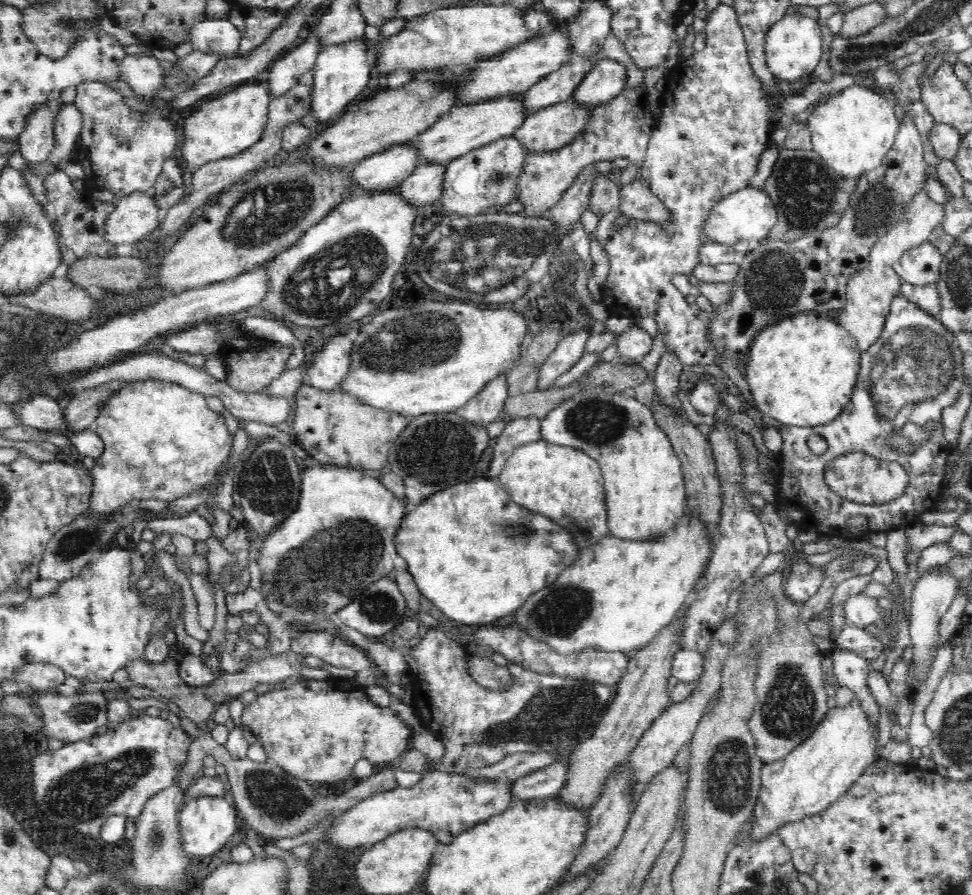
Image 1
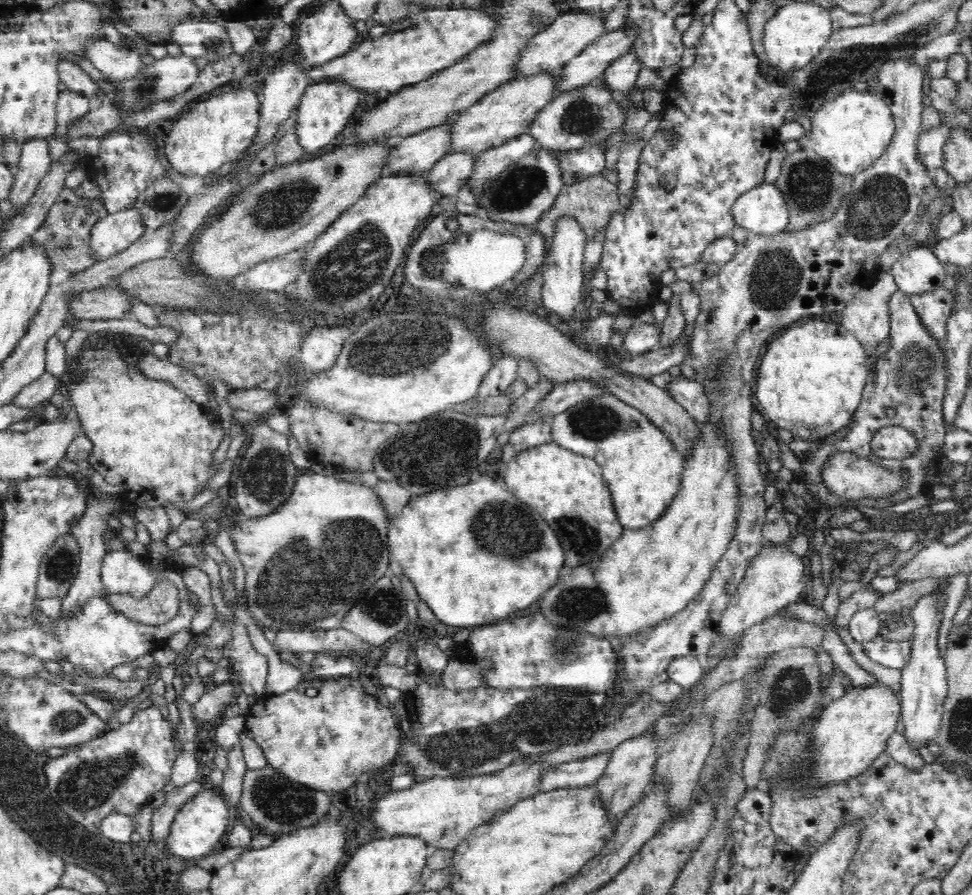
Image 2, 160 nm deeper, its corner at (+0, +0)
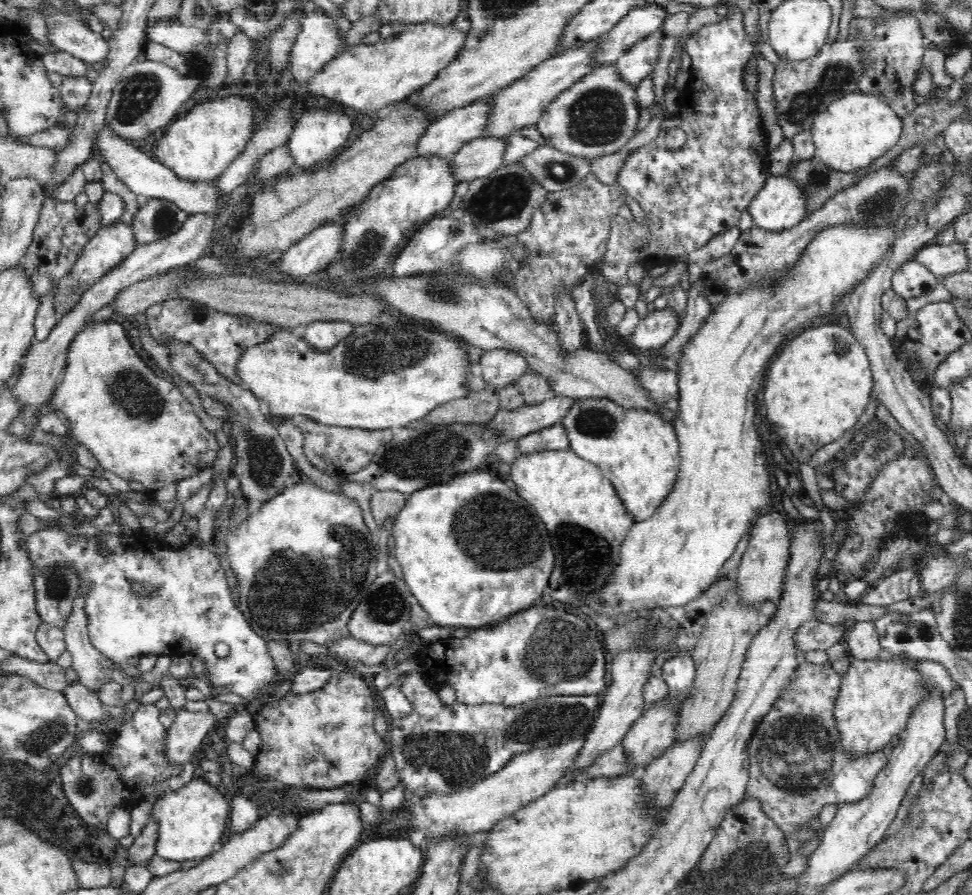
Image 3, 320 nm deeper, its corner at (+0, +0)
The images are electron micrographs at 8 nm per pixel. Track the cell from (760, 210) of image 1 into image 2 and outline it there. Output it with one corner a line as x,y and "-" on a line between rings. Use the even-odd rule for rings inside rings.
763,183
740,194
729,213
734,224
748,234
772,236
784,231
788,222
784,197
774,184

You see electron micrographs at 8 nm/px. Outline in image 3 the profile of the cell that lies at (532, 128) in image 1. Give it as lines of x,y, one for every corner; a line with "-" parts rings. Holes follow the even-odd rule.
604,66
590,71
561,92
542,113
537,128
550,147
572,156
594,160
616,154
634,138
639,111
636,87
622,80
615,66

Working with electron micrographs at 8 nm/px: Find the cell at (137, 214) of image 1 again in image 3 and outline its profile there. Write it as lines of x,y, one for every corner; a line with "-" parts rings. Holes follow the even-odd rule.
118,220
112,224
91,229
80,259
64,283
74,285
74,287
88,288
88,286
102,278
104,274
110,273
114,268
122,264
137,246
133,224
126,224
126,222

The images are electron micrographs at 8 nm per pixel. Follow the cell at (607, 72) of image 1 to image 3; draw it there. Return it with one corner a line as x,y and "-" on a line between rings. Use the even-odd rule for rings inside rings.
658,30
648,38
640,40
631,46
615,64
618,76
628,84
638,87
638,84
650,76
656,66
660,52
662,31

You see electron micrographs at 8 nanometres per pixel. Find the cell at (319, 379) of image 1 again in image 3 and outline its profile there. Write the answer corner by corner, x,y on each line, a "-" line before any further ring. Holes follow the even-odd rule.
316,321
306,326
303,339
316,352
326,354
352,334
354,325
342,321

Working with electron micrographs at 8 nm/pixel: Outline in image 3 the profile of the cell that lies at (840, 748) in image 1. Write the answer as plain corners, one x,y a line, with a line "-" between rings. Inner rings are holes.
849,656
850,667
842,676
841,689
833,708
839,744
850,759
884,751
894,736
899,736
914,707
923,697
926,680
899,658
862,660

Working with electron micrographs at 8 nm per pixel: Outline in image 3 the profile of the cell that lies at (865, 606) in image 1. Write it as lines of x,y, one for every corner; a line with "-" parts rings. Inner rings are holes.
872,620
853,622
844,638
849,654
854,658
870,660
881,658
884,649
879,640
878,630

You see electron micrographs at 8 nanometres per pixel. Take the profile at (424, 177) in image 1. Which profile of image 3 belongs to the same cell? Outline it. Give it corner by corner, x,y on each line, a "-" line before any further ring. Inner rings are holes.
479,137
464,144
448,164
452,179
456,184
466,182
470,185
478,178
500,170
504,166
502,158
506,140

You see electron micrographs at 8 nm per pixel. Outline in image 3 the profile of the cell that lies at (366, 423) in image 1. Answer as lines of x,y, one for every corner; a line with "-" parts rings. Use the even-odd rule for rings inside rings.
302,417
302,420
299,420
299,427
303,434
303,452
307,460
318,470
334,478
362,470
370,462
377,448
389,443
396,433
396,430
391,428
370,430
322,424
310,417

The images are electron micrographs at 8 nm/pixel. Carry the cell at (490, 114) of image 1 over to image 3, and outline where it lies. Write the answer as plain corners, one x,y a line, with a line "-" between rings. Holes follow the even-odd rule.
599,39
588,42
580,48
570,48
570,50
562,50
560,53
554,54
538,64
536,68
531,69
522,78
497,92
489,100
487,122
483,126
482,137
507,139
516,132
520,132
522,128
537,127
542,113
556,100
556,97
593,70
591,58
598,41

